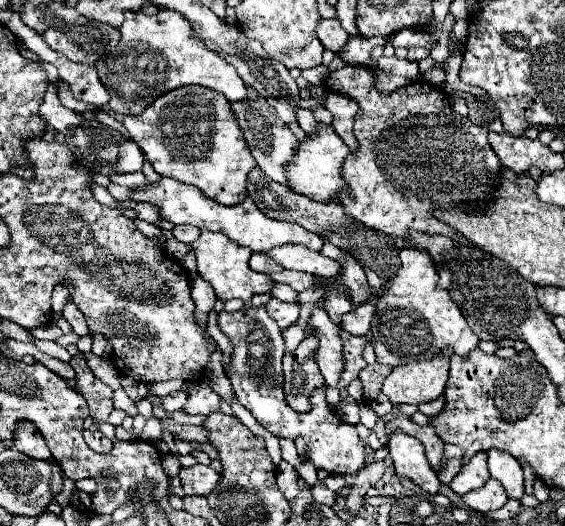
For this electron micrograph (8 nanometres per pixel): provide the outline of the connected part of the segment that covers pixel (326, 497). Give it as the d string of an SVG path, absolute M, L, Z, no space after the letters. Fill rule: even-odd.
M319 470L317 476L317 483L311 487L313 499L319 504L331 507L337 501L337 495L325 486L325 479L327 479L329 474L325 470Z

